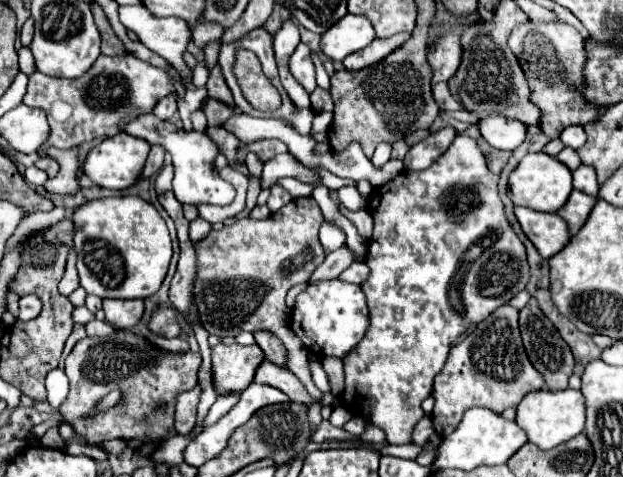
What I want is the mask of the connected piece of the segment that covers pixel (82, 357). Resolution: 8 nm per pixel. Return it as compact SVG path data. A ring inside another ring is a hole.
M115 331L109 337L85 337L65 359L69 395L61 403L59 411L65 421L87 439L89 445L101 445L109 439L127 439L127 435L149 435L151 439L141 439L145 443L165 441L171 437L171 429L175 435L175 397L183 391L191 391L197 385L199 365L201 355L163 353L135 333ZM113 389L123 391L123 401L105 413L97 413L91 419L85 419L97 401Z

